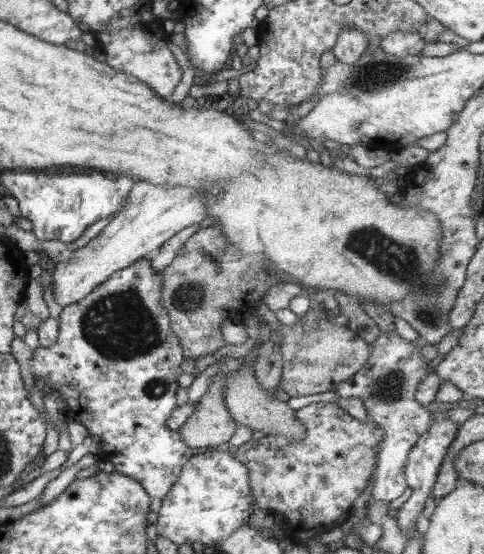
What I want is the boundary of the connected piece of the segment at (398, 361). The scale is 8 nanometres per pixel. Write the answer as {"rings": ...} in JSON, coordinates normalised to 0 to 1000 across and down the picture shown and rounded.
{"rings":[[[787,599],[767,621],[769,635],[756,657],[731,679],[696,693],[684,706],[702,718],[742,718],[758,740],[762,756],[783,765],[793,791],[783,801],[777,870],[769,883],[773,903],[793,903],[804,913],[843,884],[833,854],[845,816],[864,791],[884,780],[893,762],[890,742],[857,720],[860,702],[884,673],[888,650],[872,644],[872,621],[835,614],[820,601]]]}

